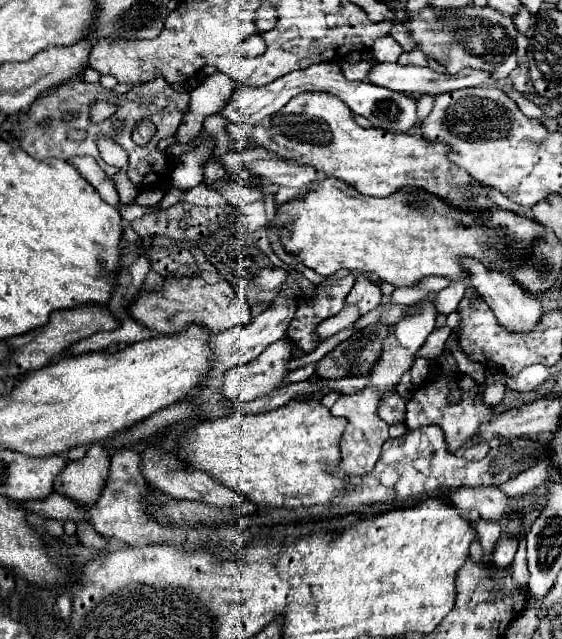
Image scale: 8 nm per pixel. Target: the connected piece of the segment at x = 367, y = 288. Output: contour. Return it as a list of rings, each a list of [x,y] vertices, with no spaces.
[[[359,274],[357,278],[355,278],[355,286],[353,286],[353,290],[349,292],[349,296],[347,296],[347,304],[357,304],[359,306],[359,310],[361,310],[361,314],[367,314],[369,310],[373,310],[375,306],[379,306],[379,302],[381,302],[381,288],[379,288],[379,284],[377,282],[371,282],[367,276],[363,276],[363,274]]]

